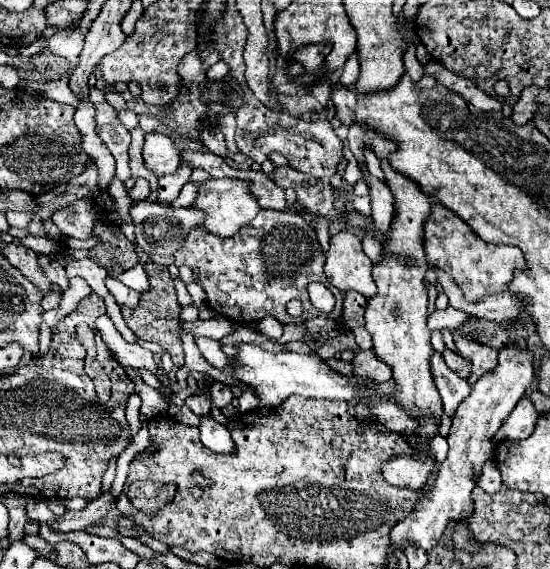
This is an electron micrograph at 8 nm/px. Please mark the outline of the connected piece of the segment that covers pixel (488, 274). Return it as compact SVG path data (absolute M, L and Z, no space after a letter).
M433 204L431 214L425 220L423 248L427 262L451 274L459 288L465 292L467 300L479 300L487 294L507 290L513 272L525 268L525 258L517 246L499 246L483 242L455 212L447 210L441 204Z

